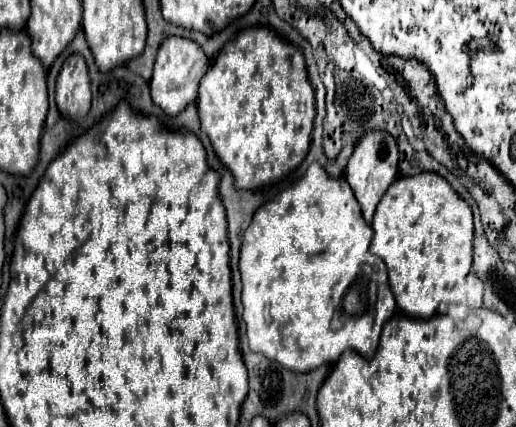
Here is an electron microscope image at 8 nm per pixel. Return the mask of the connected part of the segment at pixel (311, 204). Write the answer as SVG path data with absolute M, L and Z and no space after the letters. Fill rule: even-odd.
M312 163L300 181L258 207L240 247L242 305L252 351L290 371L312 371L324 363L336 363L346 349L372 359L382 325L396 311L396 301L388 287L384 263L368 251L370 241L372 227L364 221L348 181L330 177L320 163ZM266 309L272 317L270 325L266 323Z

